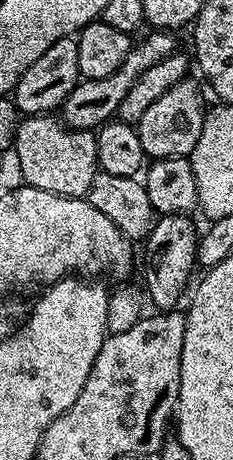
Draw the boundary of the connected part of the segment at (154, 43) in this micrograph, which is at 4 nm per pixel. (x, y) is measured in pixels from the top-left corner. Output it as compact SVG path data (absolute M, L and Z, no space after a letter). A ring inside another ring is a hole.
M152 31L145 41L137 40L132 49L126 55L122 67L114 71L114 75L106 75L102 79L81 79L76 82L74 91L66 95L64 104L60 106L58 113L62 118L63 124L70 129L91 129L93 131L105 125L107 121L113 120L119 114L122 99L126 97L126 91L134 87L138 75L142 71L150 71L154 63L166 59L171 53L177 52L178 45L171 32ZM64 116L64 117L63 117Z

